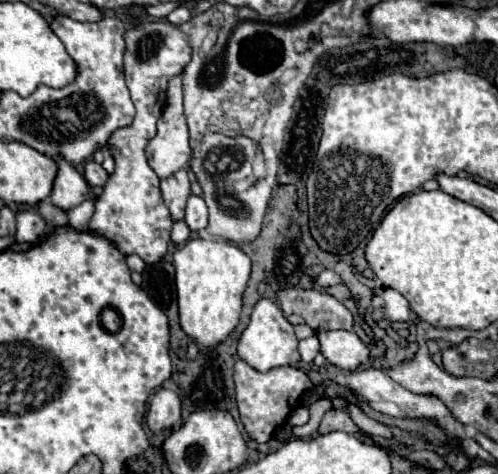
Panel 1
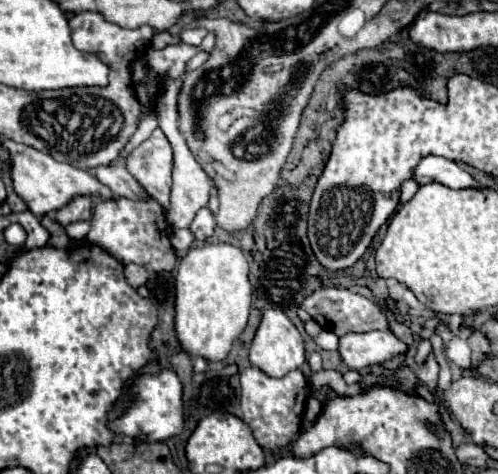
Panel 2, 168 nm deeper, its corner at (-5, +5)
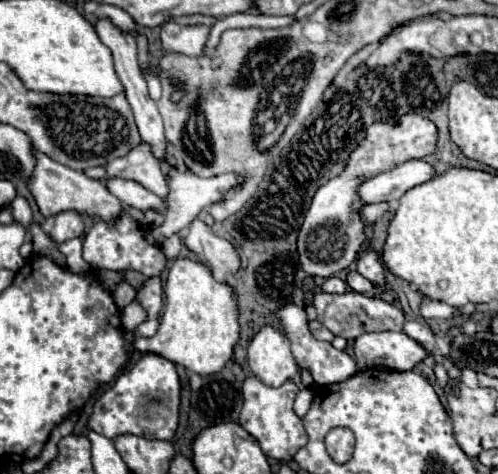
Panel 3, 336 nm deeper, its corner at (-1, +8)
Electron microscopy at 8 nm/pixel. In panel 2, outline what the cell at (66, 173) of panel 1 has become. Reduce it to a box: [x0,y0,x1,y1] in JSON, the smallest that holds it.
[54,197,92,227]

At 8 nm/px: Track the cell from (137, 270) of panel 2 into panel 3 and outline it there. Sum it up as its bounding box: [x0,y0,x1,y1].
[114,280,136,308]

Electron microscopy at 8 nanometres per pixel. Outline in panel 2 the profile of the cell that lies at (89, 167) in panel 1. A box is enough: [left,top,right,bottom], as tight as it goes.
[94,165,148,199]

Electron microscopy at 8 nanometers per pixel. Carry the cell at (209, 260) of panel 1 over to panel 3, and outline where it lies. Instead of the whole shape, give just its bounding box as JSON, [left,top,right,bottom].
[134,258,240,376]

